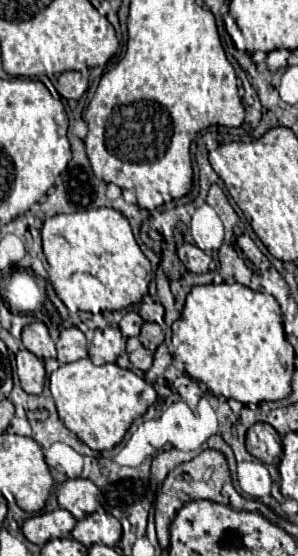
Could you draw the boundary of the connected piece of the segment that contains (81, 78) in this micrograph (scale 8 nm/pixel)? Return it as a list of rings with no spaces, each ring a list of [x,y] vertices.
[[[66,71],[56,81],[56,91],[64,99],[80,99],[88,88],[88,78],[80,71]]]

